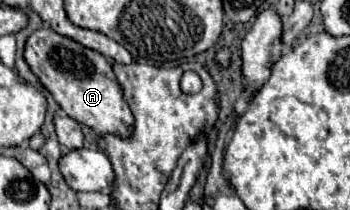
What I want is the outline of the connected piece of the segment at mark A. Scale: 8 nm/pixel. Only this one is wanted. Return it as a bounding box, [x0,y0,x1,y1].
[25,27,135,139]

